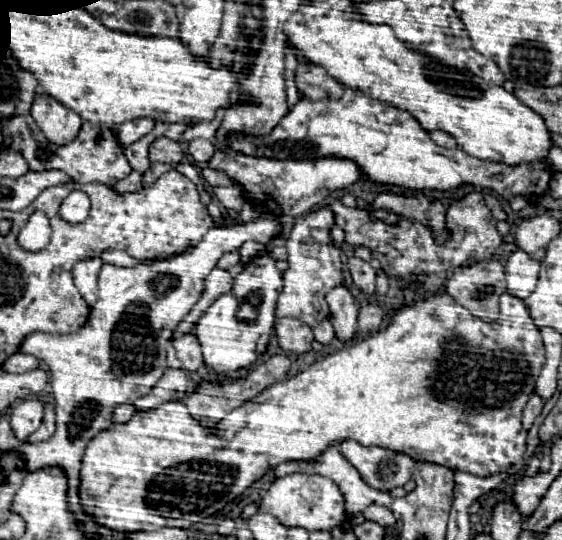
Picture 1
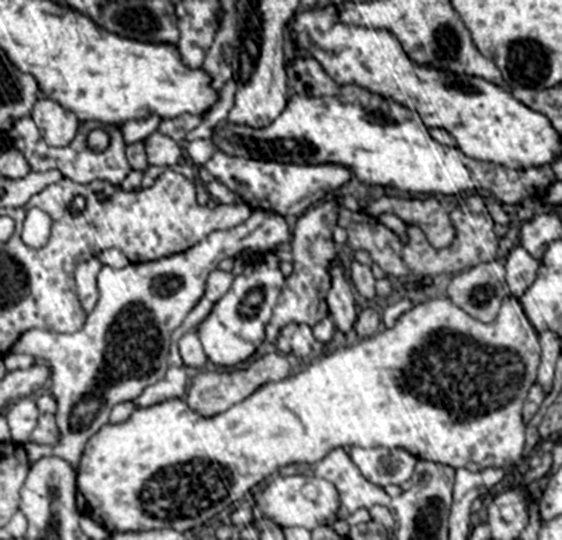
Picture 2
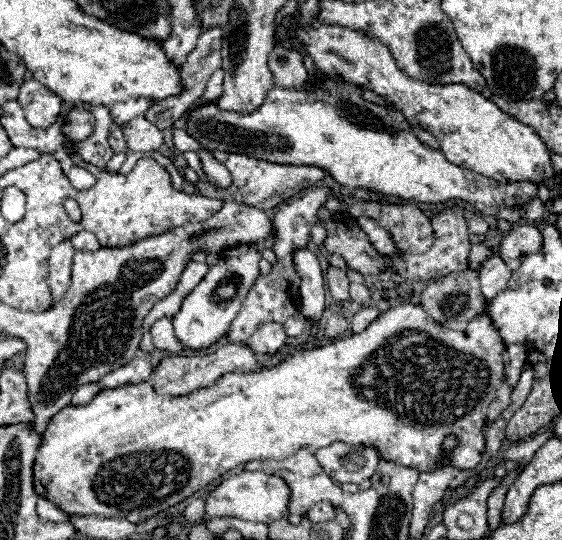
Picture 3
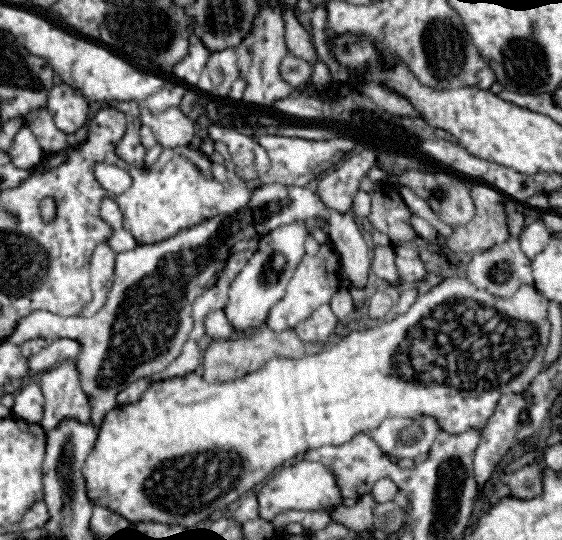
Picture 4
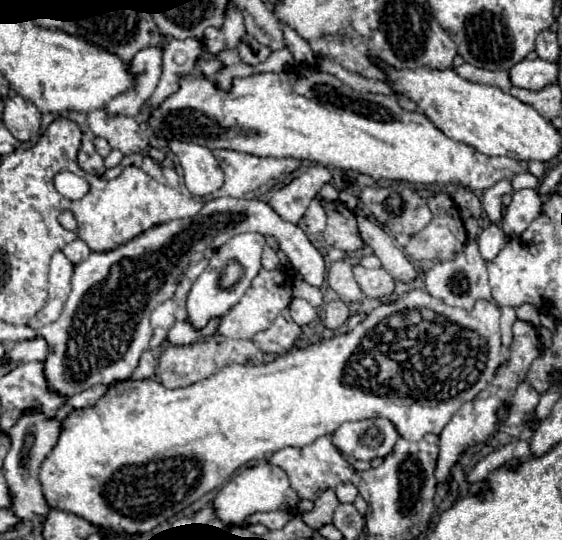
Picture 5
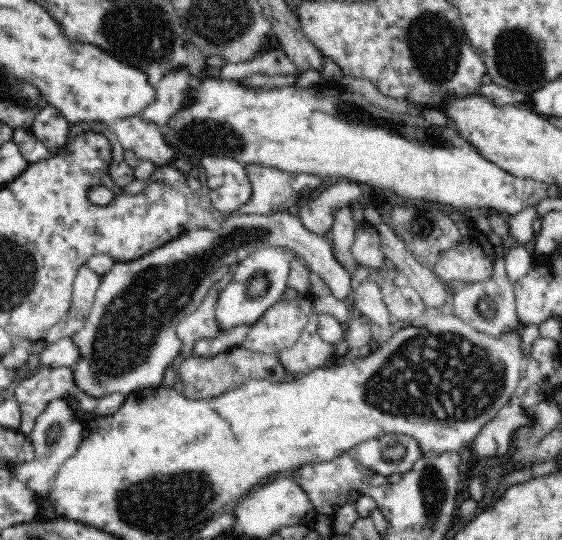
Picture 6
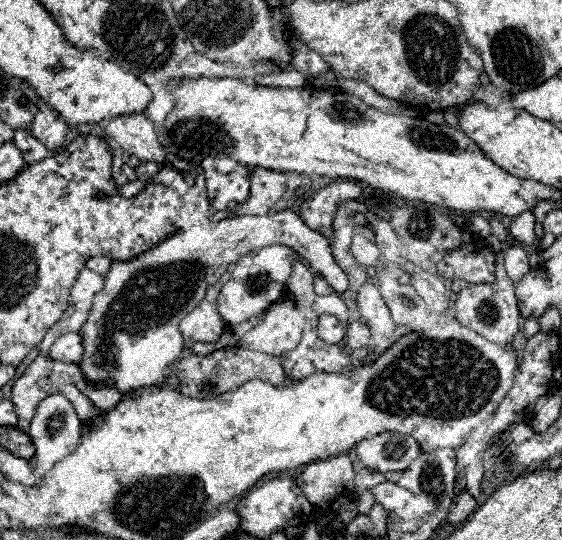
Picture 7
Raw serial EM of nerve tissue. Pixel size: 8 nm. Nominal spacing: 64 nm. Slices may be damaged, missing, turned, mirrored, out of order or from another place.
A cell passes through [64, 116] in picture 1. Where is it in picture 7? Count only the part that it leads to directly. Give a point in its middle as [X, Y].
[49, 127]

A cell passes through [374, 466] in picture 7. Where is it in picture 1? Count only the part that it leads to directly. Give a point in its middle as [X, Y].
[380, 469]

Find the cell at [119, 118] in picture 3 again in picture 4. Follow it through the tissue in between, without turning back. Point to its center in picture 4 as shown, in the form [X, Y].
[165, 98]

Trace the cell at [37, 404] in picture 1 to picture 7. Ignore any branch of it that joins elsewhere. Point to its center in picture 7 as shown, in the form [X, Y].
[5, 414]

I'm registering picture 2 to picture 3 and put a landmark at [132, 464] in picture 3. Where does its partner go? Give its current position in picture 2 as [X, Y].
[171, 478]

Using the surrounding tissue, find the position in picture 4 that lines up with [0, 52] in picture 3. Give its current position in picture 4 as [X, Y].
[26, 56]

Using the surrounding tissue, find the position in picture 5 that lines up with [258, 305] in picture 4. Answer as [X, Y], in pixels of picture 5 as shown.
[215, 314]

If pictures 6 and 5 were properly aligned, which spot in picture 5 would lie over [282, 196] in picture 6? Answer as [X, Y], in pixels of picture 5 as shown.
[253, 181]

